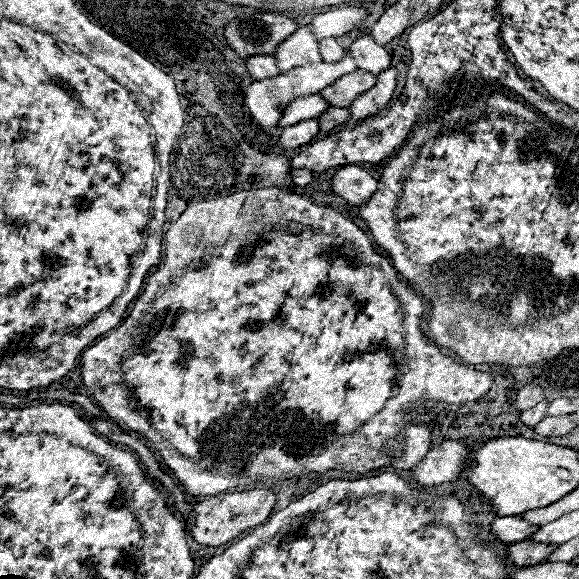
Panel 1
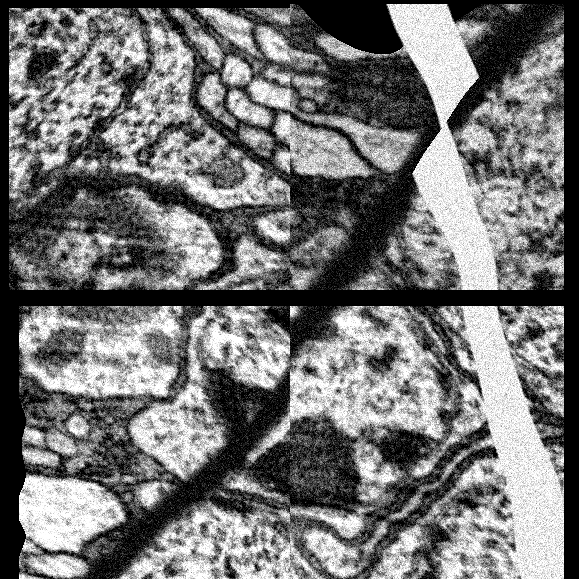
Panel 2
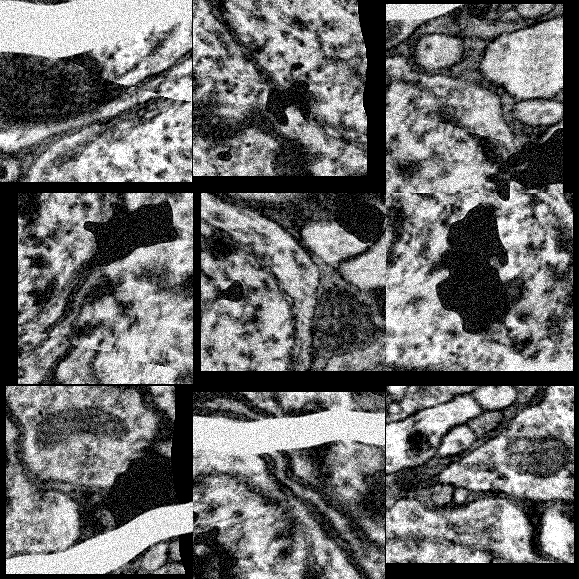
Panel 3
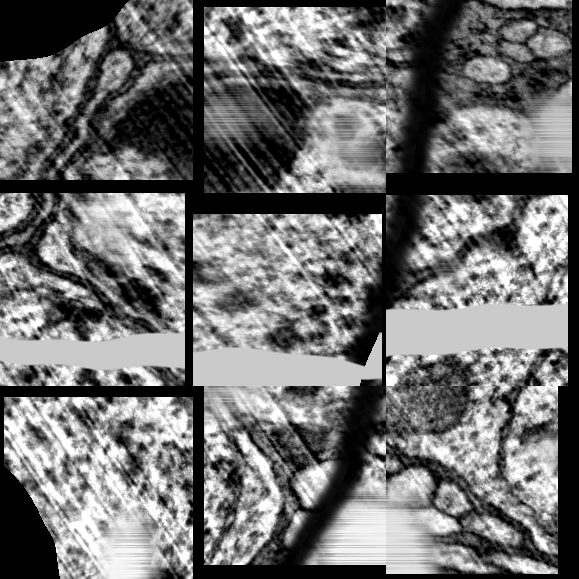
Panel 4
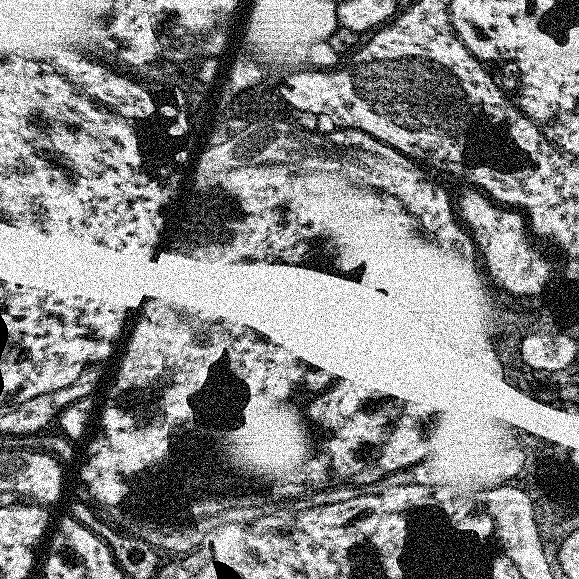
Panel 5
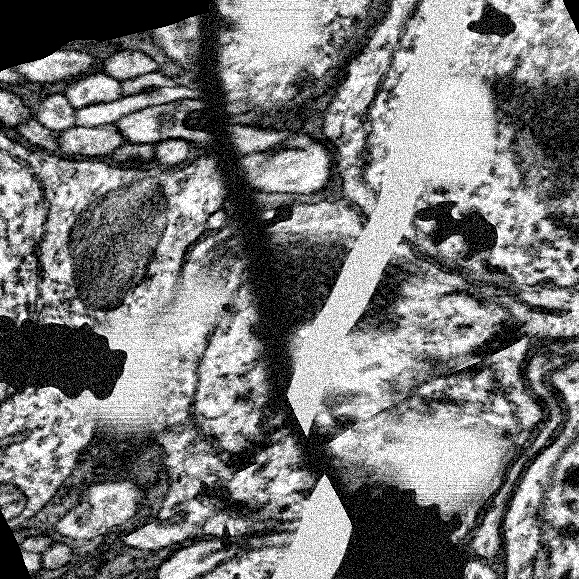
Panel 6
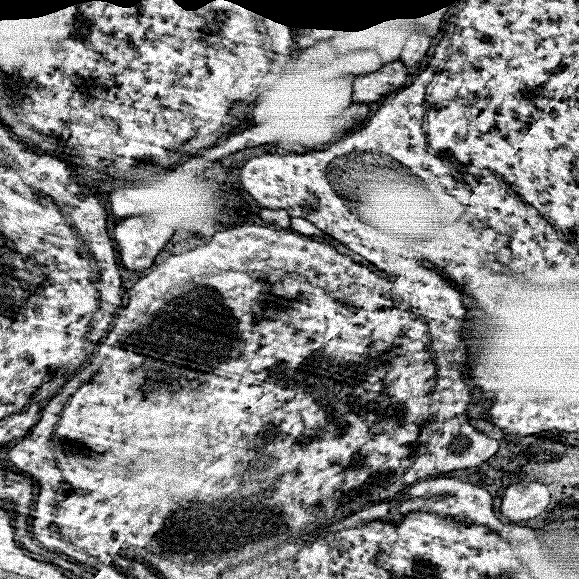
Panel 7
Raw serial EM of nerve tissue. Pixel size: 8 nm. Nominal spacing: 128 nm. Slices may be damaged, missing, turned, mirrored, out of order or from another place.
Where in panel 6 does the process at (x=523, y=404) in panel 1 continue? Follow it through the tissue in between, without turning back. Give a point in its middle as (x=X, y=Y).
(x=104, y=506)

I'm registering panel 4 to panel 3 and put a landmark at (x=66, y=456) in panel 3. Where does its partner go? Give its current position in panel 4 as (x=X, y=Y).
(x=443, y=134)

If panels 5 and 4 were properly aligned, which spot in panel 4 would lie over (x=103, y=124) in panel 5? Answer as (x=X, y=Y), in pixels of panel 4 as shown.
(x=183, y=560)

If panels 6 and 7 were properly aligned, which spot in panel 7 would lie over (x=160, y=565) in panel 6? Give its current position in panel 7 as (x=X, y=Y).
(x=484, y=483)

